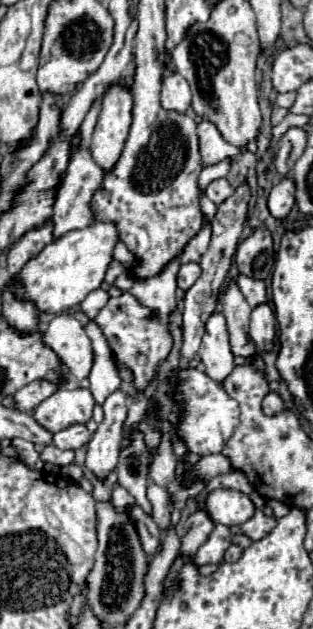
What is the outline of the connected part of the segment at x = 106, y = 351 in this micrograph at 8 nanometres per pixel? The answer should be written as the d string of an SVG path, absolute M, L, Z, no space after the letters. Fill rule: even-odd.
M90 321L86 325L86 335L88 339L92 341L92 349L94 349L94 363L92 363L92 371L90 371L90 391L96 399L98 405L104 403L104 399L120 389L120 383L122 379L118 377L118 369L116 369L116 363L114 363L114 357L112 357L112 351L100 331L100 327Z

